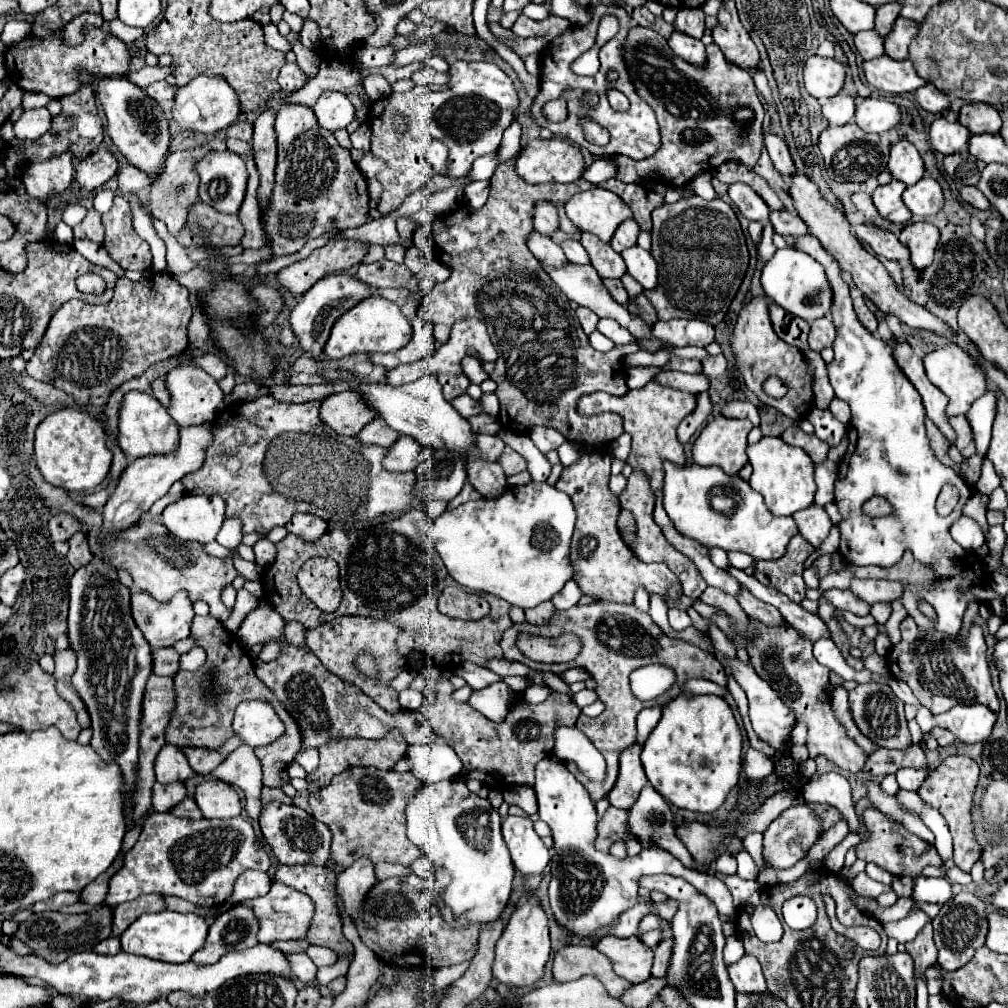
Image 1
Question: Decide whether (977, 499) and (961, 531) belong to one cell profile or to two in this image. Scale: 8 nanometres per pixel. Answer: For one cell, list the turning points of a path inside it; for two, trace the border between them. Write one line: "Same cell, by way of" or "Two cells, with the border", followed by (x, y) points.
Two cells, with the border (964, 515), (966, 517), (972, 518), (974, 521), (977, 521), (978, 525), (982, 526), (984, 533), (986, 533)

